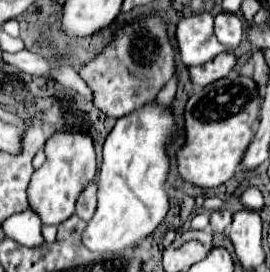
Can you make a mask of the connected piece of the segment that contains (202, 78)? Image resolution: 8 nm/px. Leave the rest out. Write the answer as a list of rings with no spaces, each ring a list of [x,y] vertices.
[[[223,52],[201,66],[191,66],[189,80],[193,86],[207,86],[207,84],[227,76],[233,70],[233,66],[235,66],[235,56],[231,52]]]

